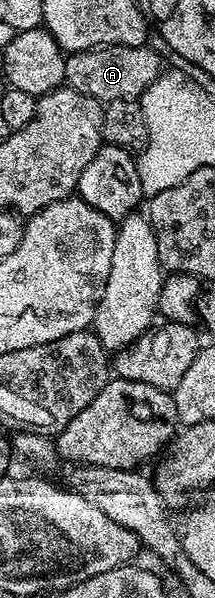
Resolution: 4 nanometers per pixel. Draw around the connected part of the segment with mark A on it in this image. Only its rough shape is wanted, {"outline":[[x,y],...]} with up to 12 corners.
{"outline":[[146,45],[67,56],[65,84],[103,103],[138,99],[161,59]]}

